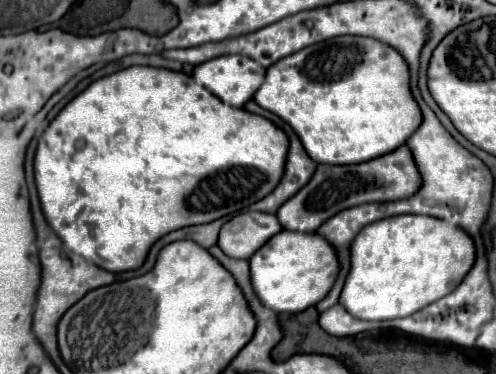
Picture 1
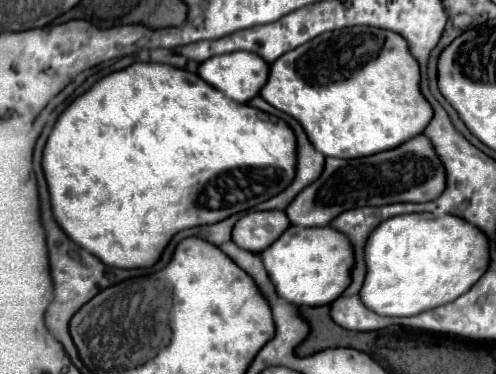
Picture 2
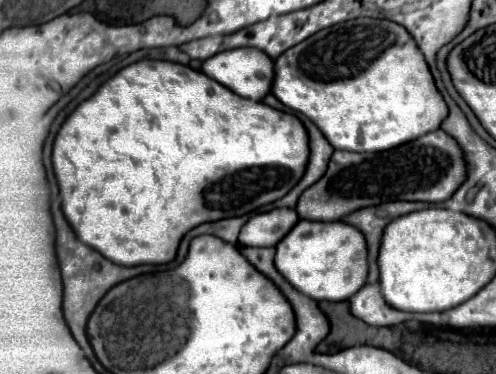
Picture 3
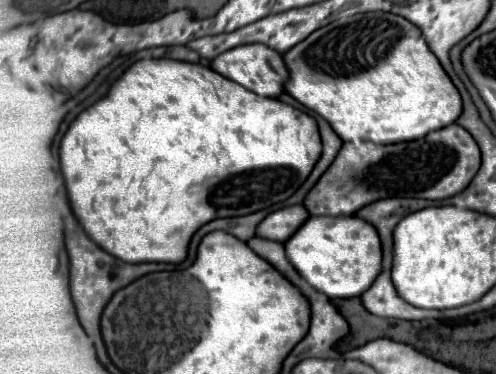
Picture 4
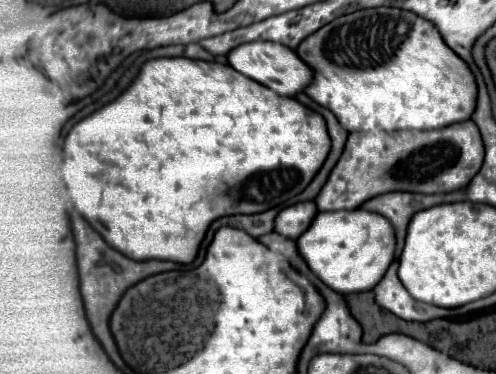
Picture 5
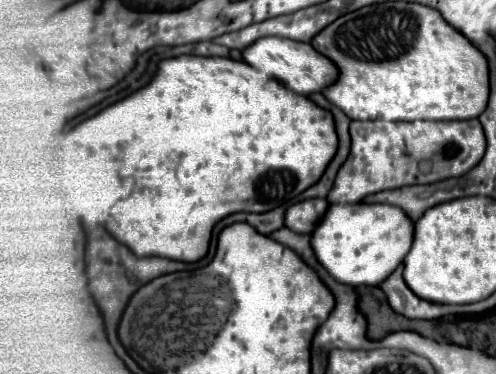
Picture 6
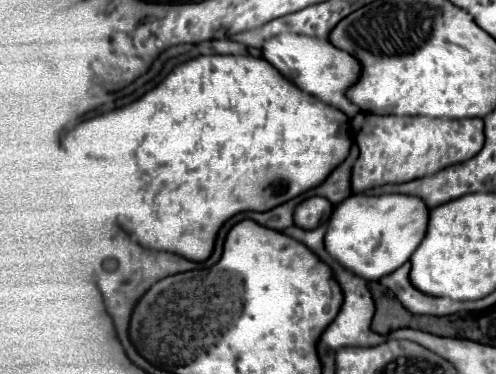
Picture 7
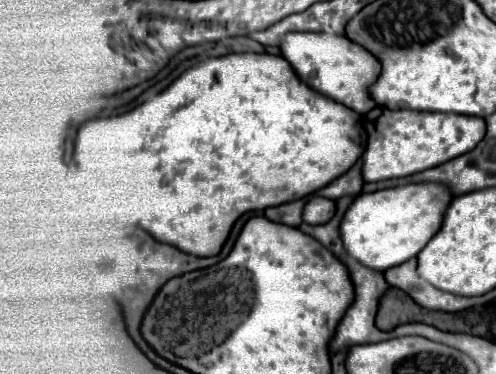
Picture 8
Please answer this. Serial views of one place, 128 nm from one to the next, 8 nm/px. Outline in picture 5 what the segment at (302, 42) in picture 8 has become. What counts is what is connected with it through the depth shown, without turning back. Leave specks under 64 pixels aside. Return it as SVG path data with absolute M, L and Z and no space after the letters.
M258 40L252 44L242 44L236 50L232 50L228 54L228 62L232 68L236 68L238 72L242 72L244 76L272 88L274 92L282 94L282 96L296 96L298 92L302 92L308 86L308 80L312 80L312 72L308 72L308 64L304 64L300 60L300 56L296 56L294 50L284 48L280 44L272 44L270 40Z

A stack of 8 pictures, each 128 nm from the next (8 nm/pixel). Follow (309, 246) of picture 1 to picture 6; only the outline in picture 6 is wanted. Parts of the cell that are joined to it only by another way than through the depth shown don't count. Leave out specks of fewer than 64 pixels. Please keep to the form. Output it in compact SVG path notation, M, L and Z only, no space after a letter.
M332 204L312 234L312 248L320 264L342 284L378 286L392 274L414 240L414 222L392 204Z

